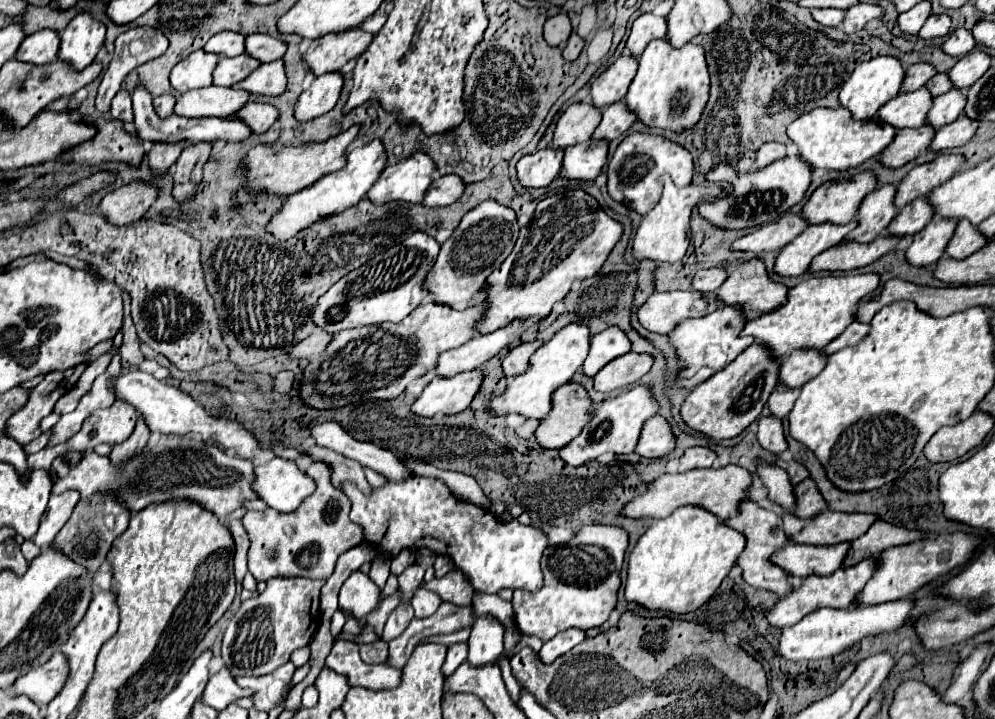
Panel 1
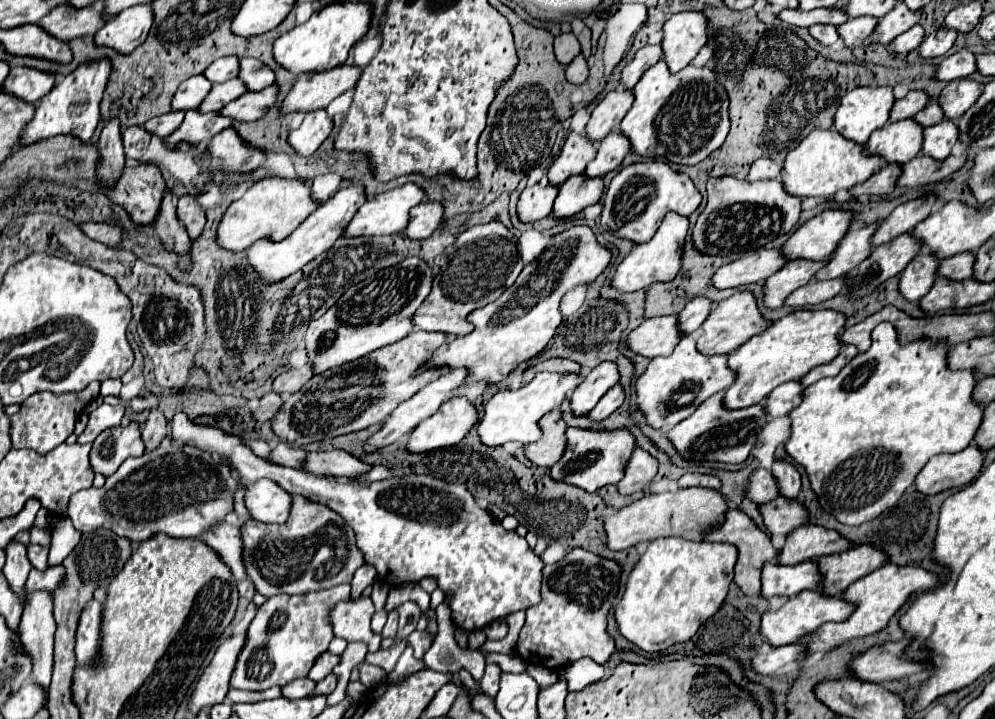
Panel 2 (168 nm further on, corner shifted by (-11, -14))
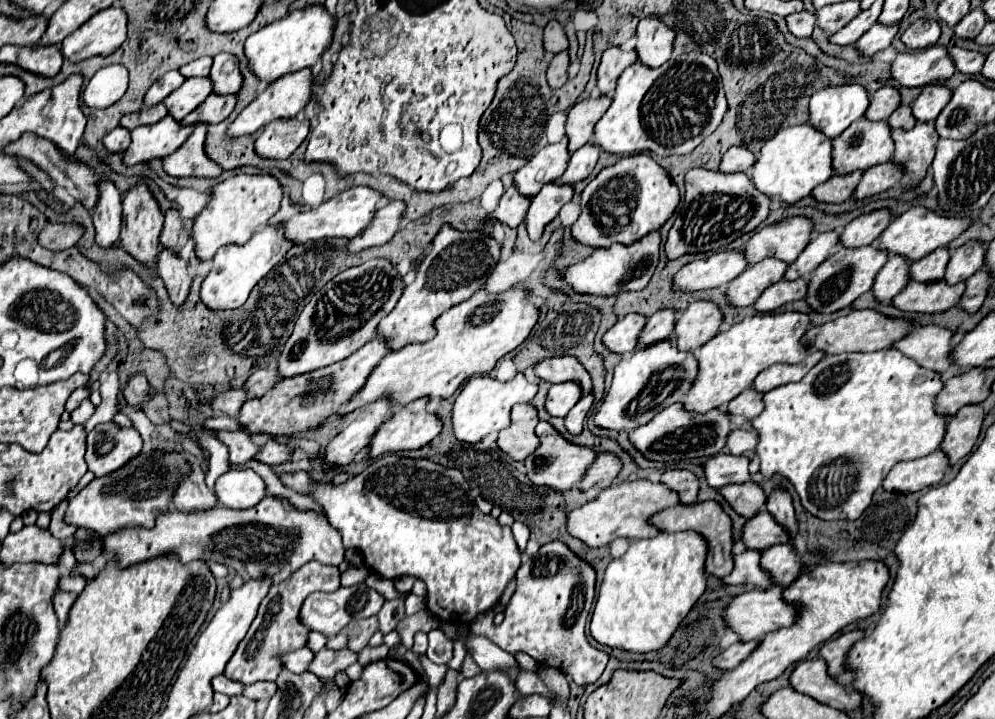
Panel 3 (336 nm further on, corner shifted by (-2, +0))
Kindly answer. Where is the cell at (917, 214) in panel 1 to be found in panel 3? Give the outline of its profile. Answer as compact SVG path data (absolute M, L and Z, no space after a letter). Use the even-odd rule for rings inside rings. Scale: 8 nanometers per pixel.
M873 244L859 246L859 248L837 246L835 252L809 278L809 290L807 290L807 302L809 302L809 306L813 310L825 312L825 314L849 306L863 292L871 290L877 272L885 266L887 260L889 260L889 252L879 250Z

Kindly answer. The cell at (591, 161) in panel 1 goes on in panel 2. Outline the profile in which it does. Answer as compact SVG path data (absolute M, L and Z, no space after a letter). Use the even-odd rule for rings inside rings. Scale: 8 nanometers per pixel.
M572 176L568 182L560 186L560 192L554 200L552 216L554 218L570 218L584 210L590 204L596 204L602 196L604 184L602 178L586 178L586 176Z

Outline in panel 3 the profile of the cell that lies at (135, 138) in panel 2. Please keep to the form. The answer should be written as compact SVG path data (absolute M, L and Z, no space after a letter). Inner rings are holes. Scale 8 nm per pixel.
M119 126L115 130L111 130L105 138L103 138L103 144L109 152L123 152L129 148L131 144L131 130Z

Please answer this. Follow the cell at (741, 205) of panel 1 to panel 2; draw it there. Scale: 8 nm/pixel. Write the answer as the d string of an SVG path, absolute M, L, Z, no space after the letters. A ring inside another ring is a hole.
M722 176L708 180L708 202L692 228L692 244L708 256L738 256L762 248L780 234L788 234L800 216L800 198L784 192L778 180L738 180Z

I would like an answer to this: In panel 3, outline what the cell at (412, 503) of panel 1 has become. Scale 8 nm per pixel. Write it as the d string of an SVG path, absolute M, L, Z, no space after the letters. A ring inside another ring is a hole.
M385 454L369 464L357 476L343 484L315 480L309 472L283 472L279 480L285 488L311 496L323 506L329 522L341 530L343 546L363 554L363 564L383 578L417 576L427 584L429 598L427 608L443 622L475 620L477 614L491 610L503 596L507 584L515 578L521 566L521 552L509 526L501 526L491 514L479 512L477 504L469 496L469 484L459 470L439 466L431 460L413 460L407 456Z

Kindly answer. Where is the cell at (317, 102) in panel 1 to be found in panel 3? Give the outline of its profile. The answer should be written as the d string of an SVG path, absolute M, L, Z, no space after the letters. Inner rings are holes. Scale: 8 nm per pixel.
M309 118L297 120L273 120L265 126L265 130L257 136L255 150L259 156L265 158L289 158L297 146L307 138L309 134Z

